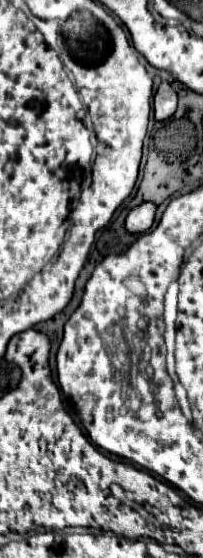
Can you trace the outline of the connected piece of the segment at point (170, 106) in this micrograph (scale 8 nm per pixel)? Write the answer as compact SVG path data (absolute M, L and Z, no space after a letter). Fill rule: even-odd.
M162 82L154 94L154 114L156 120L168 120L176 112L178 104L178 94L170 86L170 82Z

